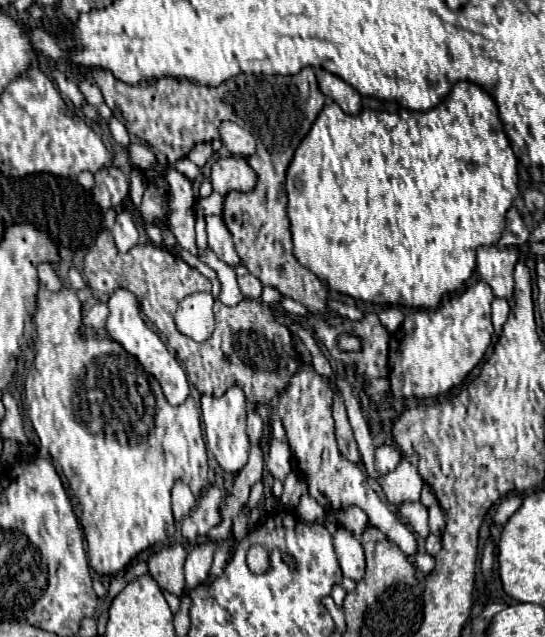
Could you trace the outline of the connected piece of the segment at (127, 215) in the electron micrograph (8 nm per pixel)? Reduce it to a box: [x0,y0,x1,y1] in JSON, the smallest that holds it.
[111,212,139,252]

